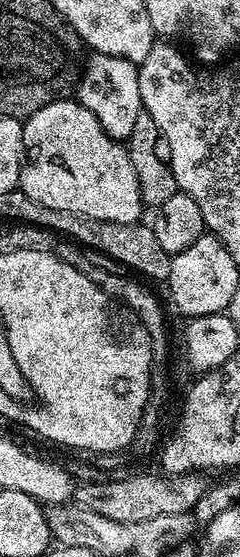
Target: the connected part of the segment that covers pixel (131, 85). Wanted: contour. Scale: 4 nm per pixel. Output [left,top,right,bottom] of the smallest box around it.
[74,53,144,140]

